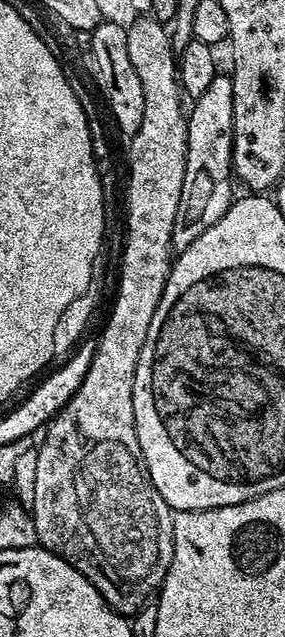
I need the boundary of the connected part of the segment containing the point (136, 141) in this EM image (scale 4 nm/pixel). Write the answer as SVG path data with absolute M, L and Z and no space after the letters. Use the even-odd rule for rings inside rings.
M139 16L134 19L135 23L127 26L127 45L129 47L129 60L133 63L133 69L141 80L141 96L145 96L145 112L141 112L141 128L130 135L127 146L127 243L123 246L123 259L119 262L119 287L115 290L115 303L111 306L111 315L103 326L103 335L99 342L94 343L95 355L88 372L80 382L75 394L68 400L65 407L47 422L47 435L43 443L37 447L35 458L35 483L31 486L31 504L29 511L36 525L38 545L43 549L51 551L59 558L64 558L119 614L134 616L146 602L152 601L153 595L163 585L169 564L173 560L173 544L175 543L175 528L171 523L172 509L165 504L161 492L153 484L153 480L147 471L145 456L141 452L141 444L137 440L135 421L133 420L133 380L137 372L137 360L141 348L145 344L145 336L149 332L149 324L153 324L153 312L157 312L157 304L163 295L163 289L167 283L167 277L171 271L173 261L173 220L177 216L177 204L181 200L181 180L185 180L185 152L187 151L187 114L185 113L185 95L179 82L179 70L177 67L177 52L171 47L171 36L168 27L159 22L154 16Z

